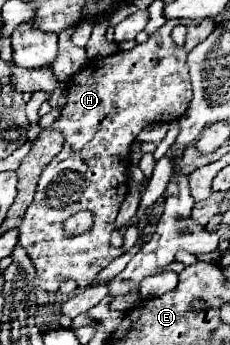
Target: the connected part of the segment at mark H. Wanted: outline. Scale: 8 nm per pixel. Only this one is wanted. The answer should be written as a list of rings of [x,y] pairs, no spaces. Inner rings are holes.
[[[214,18],[203,19],[168,19],[156,33],[150,35],[146,43],[136,45],[130,51],[118,51],[114,55],[90,61],[80,73],[76,73],[66,89],[68,89],[68,101],[56,119],[56,127],[64,133],[66,143],[60,155],[56,155],[50,165],[40,175],[38,189],[34,195],[34,201],[30,203],[28,211],[24,213],[24,221],[20,227],[20,245],[26,247],[28,255],[34,261],[36,267],[36,279],[34,285],[42,287],[44,291],[56,293],[60,283],[66,279],[72,279],[78,283],[78,287],[86,287],[94,283],[96,273],[104,269],[114,257],[122,255],[122,249],[114,249],[110,245],[110,233],[114,229],[114,221],[120,209],[120,203],[124,201],[128,193],[128,161],[130,161],[130,145],[136,139],[136,135],[150,123],[170,123],[180,119],[192,99],[192,85],[188,77],[186,67],[186,55],[192,51],[200,41],[204,41],[214,29]],[[176,25],[184,25],[188,29],[186,45],[176,47],[172,43],[172,29]],[[80,209],[88,209],[94,213],[94,227],[78,237],[64,237],[62,223],[74,215]]]

